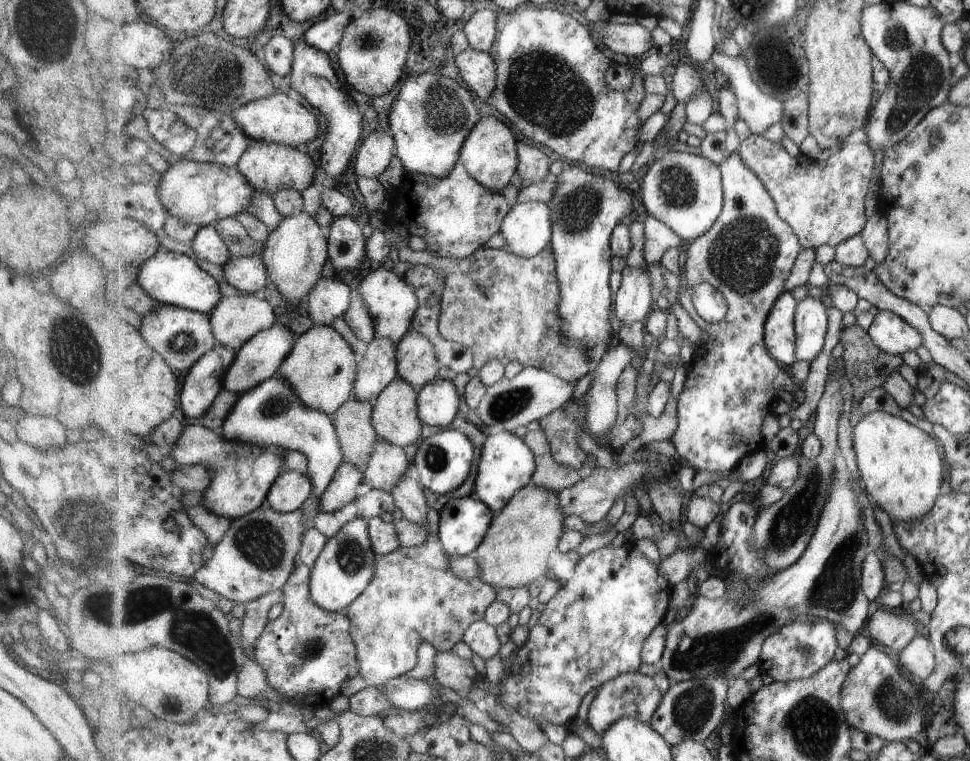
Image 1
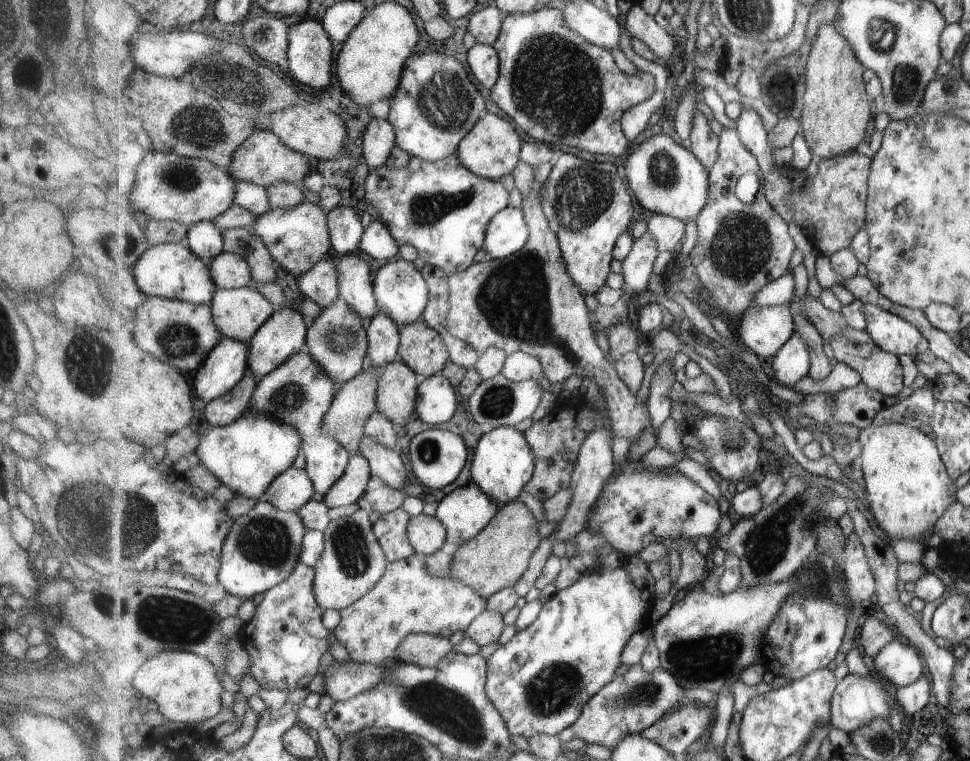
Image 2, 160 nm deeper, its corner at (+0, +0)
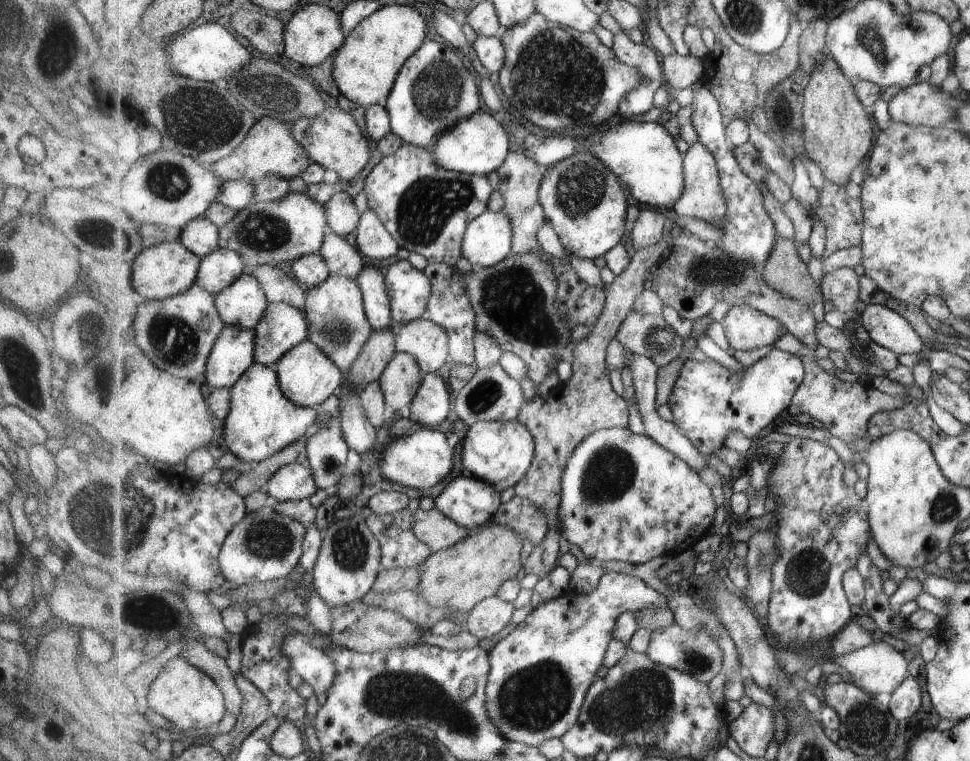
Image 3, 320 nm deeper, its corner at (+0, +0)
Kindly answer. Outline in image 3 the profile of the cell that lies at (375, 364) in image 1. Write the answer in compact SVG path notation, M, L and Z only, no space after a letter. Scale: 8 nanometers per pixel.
M367 266L359 274L358 286L362 290L364 308L375 332L393 330L393 312L385 286L386 271Z

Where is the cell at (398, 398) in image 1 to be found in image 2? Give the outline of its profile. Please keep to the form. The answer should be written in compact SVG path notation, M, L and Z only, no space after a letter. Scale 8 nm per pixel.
M402 360L390 362L384 369L379 388L377 408L396 426L407 424L415 417L418 406L419 374Z

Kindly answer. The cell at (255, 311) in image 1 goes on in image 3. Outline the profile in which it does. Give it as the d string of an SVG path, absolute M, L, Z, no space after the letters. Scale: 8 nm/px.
M247 272L215 298L219 316L225 326L255 330L270 307L269 298L261 282Z

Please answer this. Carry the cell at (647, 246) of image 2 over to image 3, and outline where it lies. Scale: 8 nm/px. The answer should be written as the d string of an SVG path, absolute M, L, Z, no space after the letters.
M649 207L640 212L631 233L633 242L630 242L635 246L636 252L641 252L643 248L657 246L657 242L661 242L667 219L668 213Z

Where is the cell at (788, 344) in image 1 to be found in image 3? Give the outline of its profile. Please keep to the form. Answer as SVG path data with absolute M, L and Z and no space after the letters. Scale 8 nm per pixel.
M747 304L735 305L735 308L725 315L721 324L730 348L740 351L755 350L765 348L765 346L773 348L777 340L790 332L782 321L775 320L774 317L768 316L765 312L761 312L761 310Z

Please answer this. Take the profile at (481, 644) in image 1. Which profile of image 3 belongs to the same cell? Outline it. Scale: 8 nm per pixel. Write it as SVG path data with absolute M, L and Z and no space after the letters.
M498 595L488 597L469 614L467 630L479 640L497 636L505 626L509 626L515 610L513 602L507 602Z

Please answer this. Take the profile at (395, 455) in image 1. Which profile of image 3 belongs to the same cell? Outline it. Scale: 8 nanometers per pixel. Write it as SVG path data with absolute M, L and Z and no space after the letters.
M379 380L367 384L367 388L360 392L360 396L363 410L375 428L385 428L386 425L390 425L396 419L397 413L386 403L383 390L379 386Z

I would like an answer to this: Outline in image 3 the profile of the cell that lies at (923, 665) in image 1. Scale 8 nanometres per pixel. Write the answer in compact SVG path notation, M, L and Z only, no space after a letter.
M879 641L871 646L861 648L861 650L853 654L837 656L832 660L845 668L858 688L871 695L892 696L893 692L911 676L910 661L903 656L903 652L899 651L901 651L899 648Z

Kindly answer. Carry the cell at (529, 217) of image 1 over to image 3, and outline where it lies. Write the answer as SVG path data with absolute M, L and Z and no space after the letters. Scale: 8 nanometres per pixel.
M485 212L467 228L463 258L474 269L489 268L503 262L514 247L514 225L505 212Z

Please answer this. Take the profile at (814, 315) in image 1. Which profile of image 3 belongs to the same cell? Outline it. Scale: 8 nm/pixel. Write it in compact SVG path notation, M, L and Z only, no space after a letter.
M774 348L755 365L745 367L743 372L735 372L715 360L688 360L681 367L667 404L674 415L675 426L697 450L721 461L723 452L729 450L727 440L731 434L756 439L757 434L764 434L789 411L805 376L801 357Z

